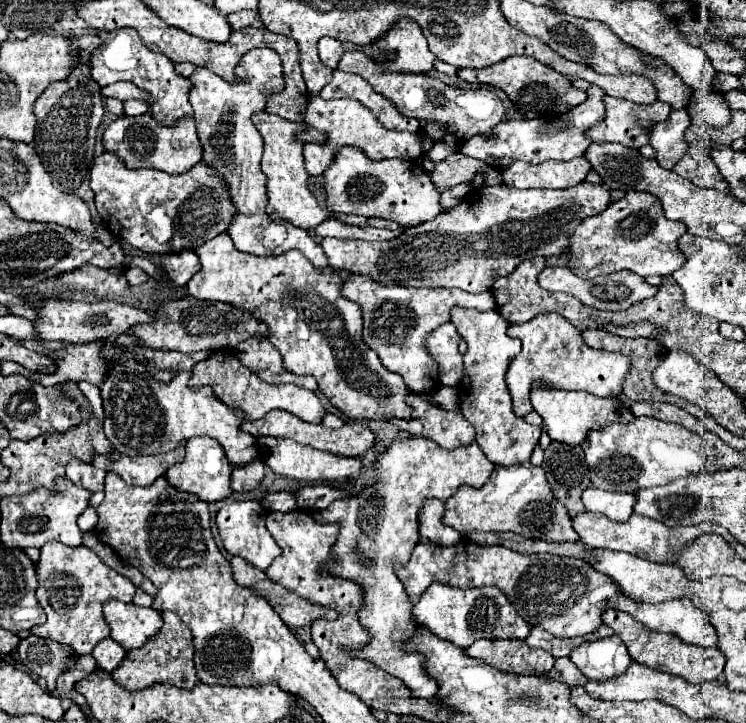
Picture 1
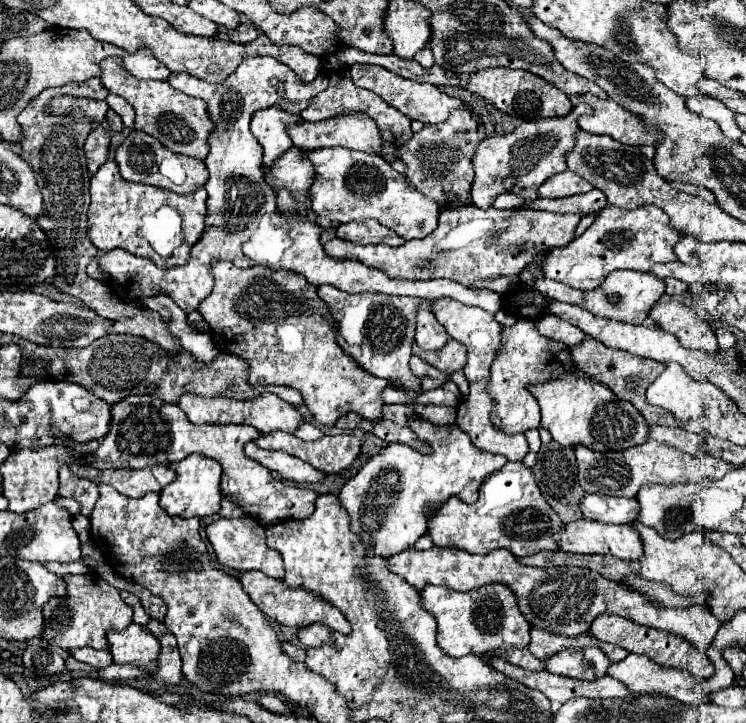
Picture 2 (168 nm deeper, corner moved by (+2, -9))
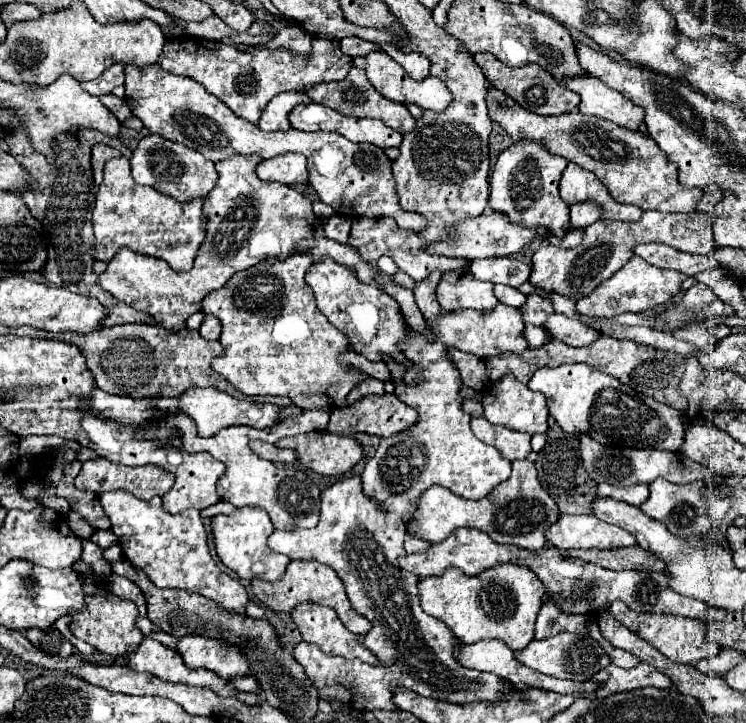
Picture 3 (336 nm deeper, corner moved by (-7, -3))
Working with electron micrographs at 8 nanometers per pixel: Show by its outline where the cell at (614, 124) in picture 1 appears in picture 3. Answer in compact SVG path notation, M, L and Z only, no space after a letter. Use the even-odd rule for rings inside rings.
M597 77L565 81L563 85L581 95L579 111L583 115L595 115L631 131L637 131L643 123L643 109L623 97L619 91L603 85L603 81Z

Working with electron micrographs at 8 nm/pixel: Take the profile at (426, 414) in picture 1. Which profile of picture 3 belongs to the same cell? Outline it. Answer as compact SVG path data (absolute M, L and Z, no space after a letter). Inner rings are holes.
M365 395L347 409L337 409L331 413L327 431L341 433L341 435L353 435L353 433L371 433L377 437L391 437L399 431L405 431L417 423L415 409L407 407L403 401L399 401L395 395Z

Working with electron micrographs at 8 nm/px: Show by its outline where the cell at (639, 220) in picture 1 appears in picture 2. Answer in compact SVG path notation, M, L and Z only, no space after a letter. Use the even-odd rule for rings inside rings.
M606 205L594 219L594 223L584 231L584 235L580 235L578 239L570 241L566 247L562 249L554 249L546 253L544 263L540 265L544 277L548 279L556 279L560 283L566 283L570 287L576 289L596 289L598 285L602 285L602 281L606 279L608 273L612 273L614 269L636 269L636 271L650 271L650 267L654 263L670 263L676 261L678 257L674 255L674 247L680 241L682 233L674 227L670 227L670 219L668 215L658 209L658 207L638 207L634 211L624 211L618 209L614 205Z

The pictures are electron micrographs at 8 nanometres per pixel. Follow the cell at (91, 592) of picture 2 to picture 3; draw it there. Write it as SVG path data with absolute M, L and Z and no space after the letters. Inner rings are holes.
M99 581L95 585L95 591L85 597L87 597L85 609L71 613L73 621L69 623L69 629L75 637L97 647L101 653L107 653L113 657L133 651L135 645L139 645L139 641L143 641L143 633L135 627L135 619L139 617L139 611L133 601L119 599L117 595L113 595L109 583L105 583L105 581Z

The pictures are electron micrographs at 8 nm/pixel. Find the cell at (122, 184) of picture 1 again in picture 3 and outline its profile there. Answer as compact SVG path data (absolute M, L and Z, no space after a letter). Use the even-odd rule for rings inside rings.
M127 157L107 161L105 179L97 191L97 201L91 217L95 231L95 259L109 261L119 247L129 247L135 253L167 261L175 271L189 271L207 235L203 203L205 197L181 203L171 195L163 195L151 187L135 183Z

